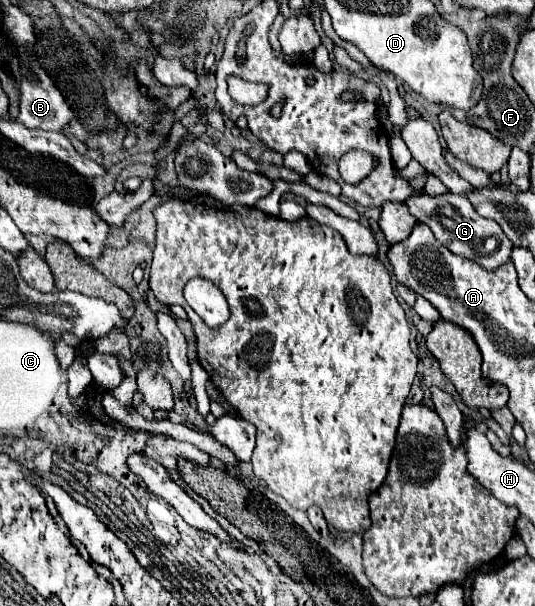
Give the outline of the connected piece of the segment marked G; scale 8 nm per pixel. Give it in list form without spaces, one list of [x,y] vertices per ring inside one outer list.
[[[450,192],[442,194],[442,196],[416,194],[416,196],[410,196],[408,200],[404,200],[404,204],[408,206],[408,210],[412,212],[412,216],[418,222],[424,222],[424,224],[430,226],[436,240],[440,244],[444,244],[450,252],[454,252],[458,256],[464,256],[468,260],[474,260],[486,270],[496,270],[498,266],[502,266],[510,260],[514,244],[506,238],[500,224],[494,222],[494,220],[488,220],[488,218],[482,218],[474,210],[474,206],[470,204],[468,198],[454,196]]]

